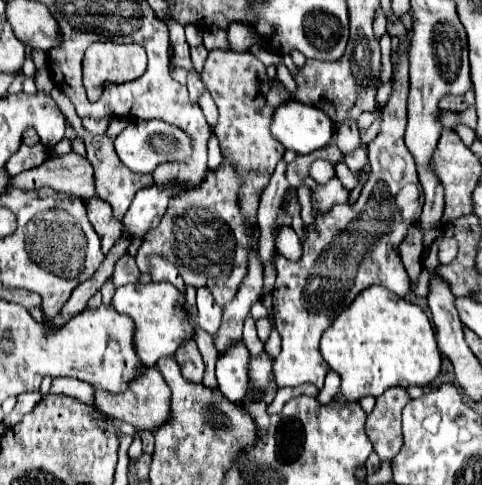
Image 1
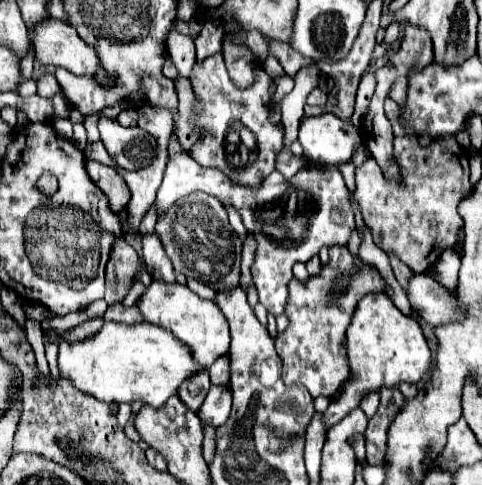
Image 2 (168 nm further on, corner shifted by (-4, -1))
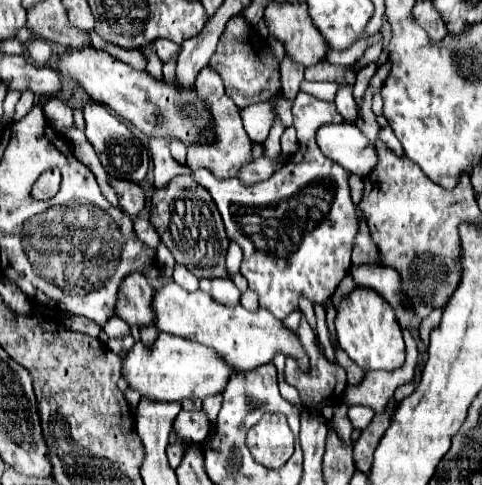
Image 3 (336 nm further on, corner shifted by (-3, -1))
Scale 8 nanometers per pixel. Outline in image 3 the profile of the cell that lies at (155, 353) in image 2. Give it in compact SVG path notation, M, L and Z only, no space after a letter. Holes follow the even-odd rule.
M159 332L157 340L151 346L145 346L141 340L127 350L121 364L121 378L129 388L137 390L141 396L151 400L185 400L185 398L205 398L215 392L223 392L227 378L233 368L229 368L221 356L217 356L211 348L179 338L175 334Z

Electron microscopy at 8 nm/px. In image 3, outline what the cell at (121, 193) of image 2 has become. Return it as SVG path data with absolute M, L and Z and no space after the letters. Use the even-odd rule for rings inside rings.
M111 178L109 184L117 192L119 206L121 206L123 212L127 212L129 216L137 216L143 210L143 206L145 206L145 192L141 190L141 186L137 182Z

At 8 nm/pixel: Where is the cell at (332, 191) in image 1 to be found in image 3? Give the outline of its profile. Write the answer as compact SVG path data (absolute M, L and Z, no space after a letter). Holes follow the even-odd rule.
M299 92L293 102L293 120L299 138L299 150L269 180L243 184L239 178L217 178L207 168L189 172L191 178L213 196L213 202L223 216L229 240L239 242L243 248L241 274L247 278L249 288L259 294L259 306L271 312L275 318L285 318L289 312L299 310L299 294L305 294L311 302L325 302L325 298L333 294L341 278L351 268L353 240L359 232L359 216L349 196L349 172L325 158L315 142L315 132L321 124L343 122L343 116L337 112L333 102L325 102L311 94Z

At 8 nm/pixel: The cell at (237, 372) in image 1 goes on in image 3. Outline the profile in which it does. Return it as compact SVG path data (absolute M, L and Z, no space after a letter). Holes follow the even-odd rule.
M181 410L179 418L175 418L173 430L187 444L201 444L209 434L209 418L205 410L199 410L199 412Z

